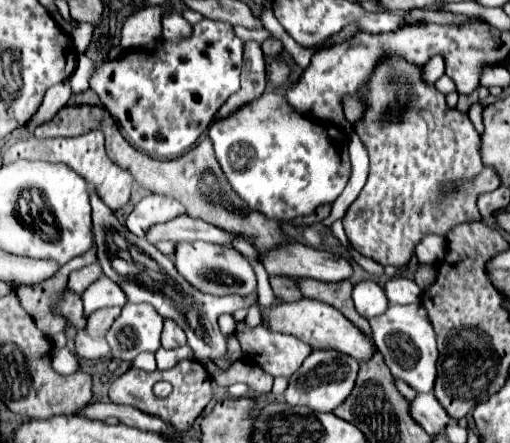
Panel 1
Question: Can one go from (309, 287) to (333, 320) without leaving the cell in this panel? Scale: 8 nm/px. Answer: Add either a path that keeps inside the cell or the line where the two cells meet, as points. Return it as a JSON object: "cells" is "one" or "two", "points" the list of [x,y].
{"cells":"two","points":[[305,297],[333,306],[362,332],[371,335]]}

